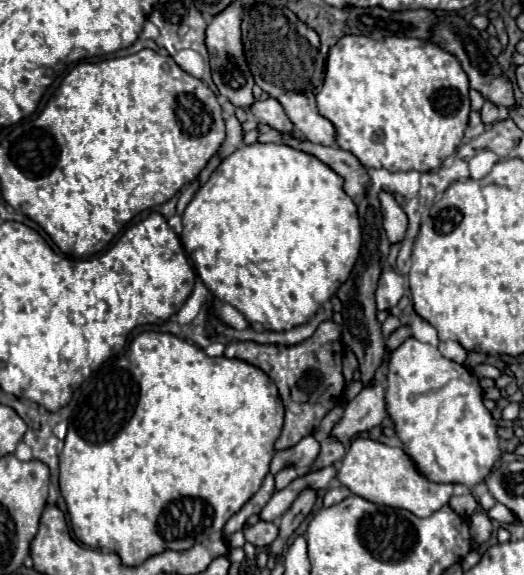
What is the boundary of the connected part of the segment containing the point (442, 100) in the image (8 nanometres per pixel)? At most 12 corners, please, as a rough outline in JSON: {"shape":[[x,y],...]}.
{"shape":[[344,35],[318,111],[368,169],[438,169],[468,77],[410,37]]}

